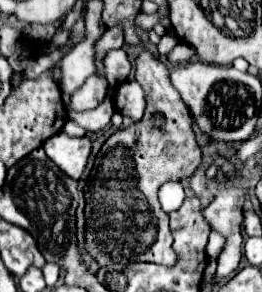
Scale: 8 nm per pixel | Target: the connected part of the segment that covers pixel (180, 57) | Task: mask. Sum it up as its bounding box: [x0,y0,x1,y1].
[168,42,196,64]

